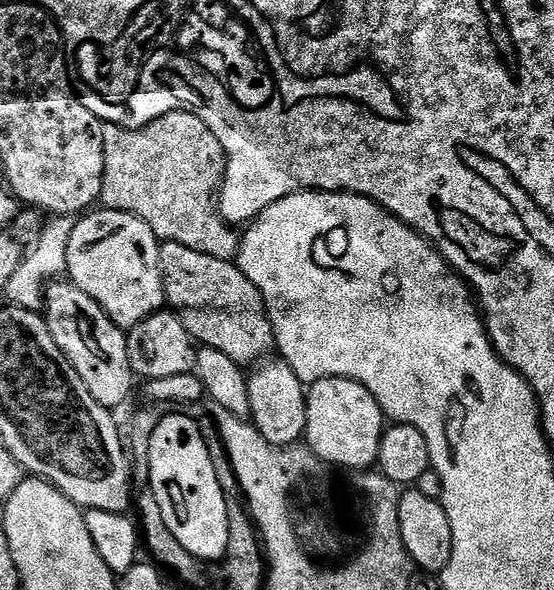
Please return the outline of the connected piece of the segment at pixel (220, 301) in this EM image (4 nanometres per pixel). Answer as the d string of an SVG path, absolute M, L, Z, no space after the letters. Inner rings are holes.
M161 243L159 261L165 279L165 302L201 347L219 349L242 365L256 364L274 350L273 326L263 297L243 277L236 262L219 261L219 257L195 253L195 249L178 243Z

